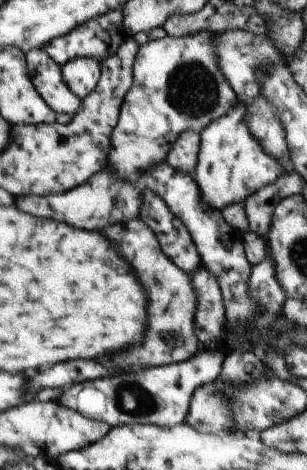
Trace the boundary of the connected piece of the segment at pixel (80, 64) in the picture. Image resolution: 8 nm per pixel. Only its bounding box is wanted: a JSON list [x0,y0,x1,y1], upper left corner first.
[61,58,101,100]

